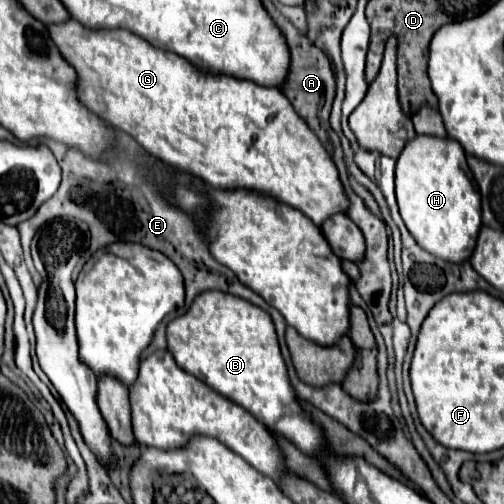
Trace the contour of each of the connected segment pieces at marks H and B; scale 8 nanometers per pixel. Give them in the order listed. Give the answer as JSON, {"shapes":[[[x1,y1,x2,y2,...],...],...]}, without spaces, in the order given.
{"shapes":[[[435,136,409,140,397,158,395,190,401,218,423,250,447,262,463,262,471,256,481,228,481,196,457,140]],[[203,292,183,316,167,324,167,350,183,370,249,410,269,430,297,444,301,452,313,456,323,452,321,428,301,410,297,394,289,384,273,320,259,306,233,294]]]}

